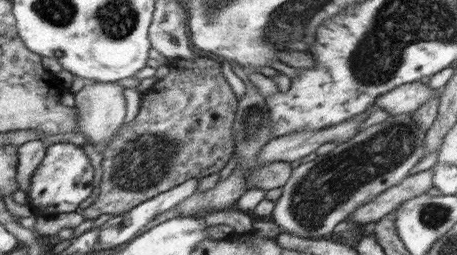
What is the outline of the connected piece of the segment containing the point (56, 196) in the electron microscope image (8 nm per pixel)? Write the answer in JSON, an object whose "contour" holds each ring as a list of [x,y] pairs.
{"contour":[[[69,142],[49,144],[47,147],[47,155],[36,169],[34,177],[32,177],[32,185],[30,185],[30,192],[28,192],[28,204],[34,210],[34,213],[37,213],[39,216],[80,211],[84,205],[88,204],[97,195],[97,189],[92,187],[94,172],[96,170],[94,170],[90,158],[86,156],[86,152],[80,148],[80,145],[74,145]]]}

